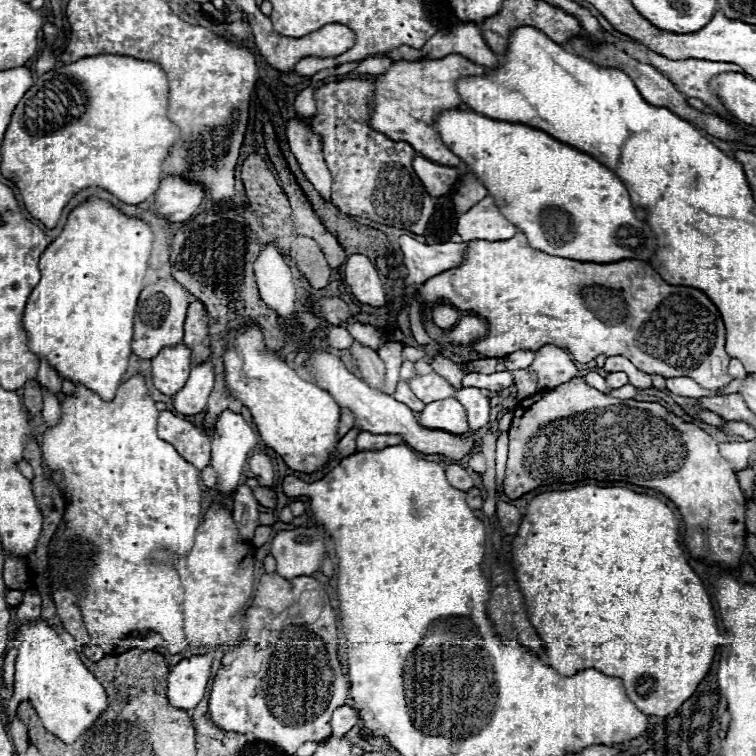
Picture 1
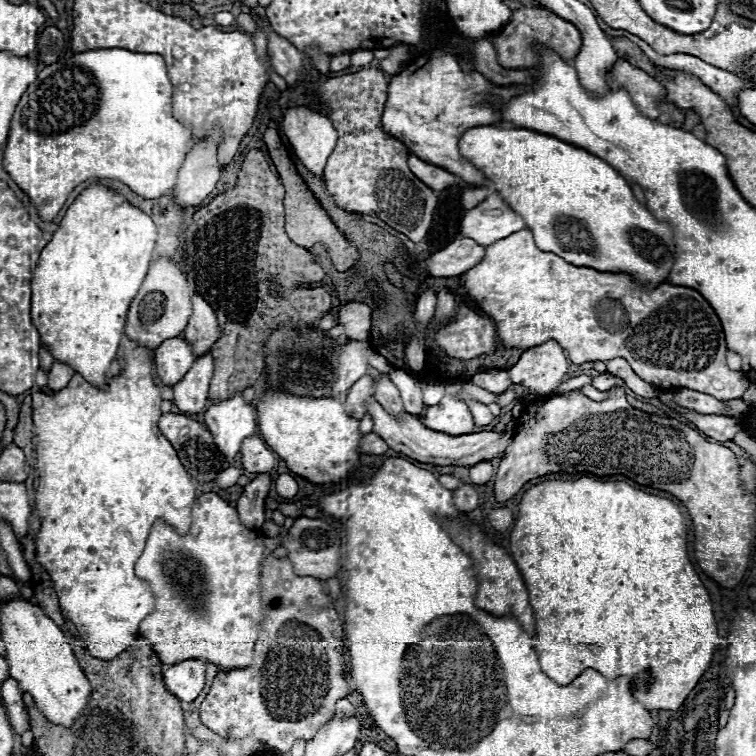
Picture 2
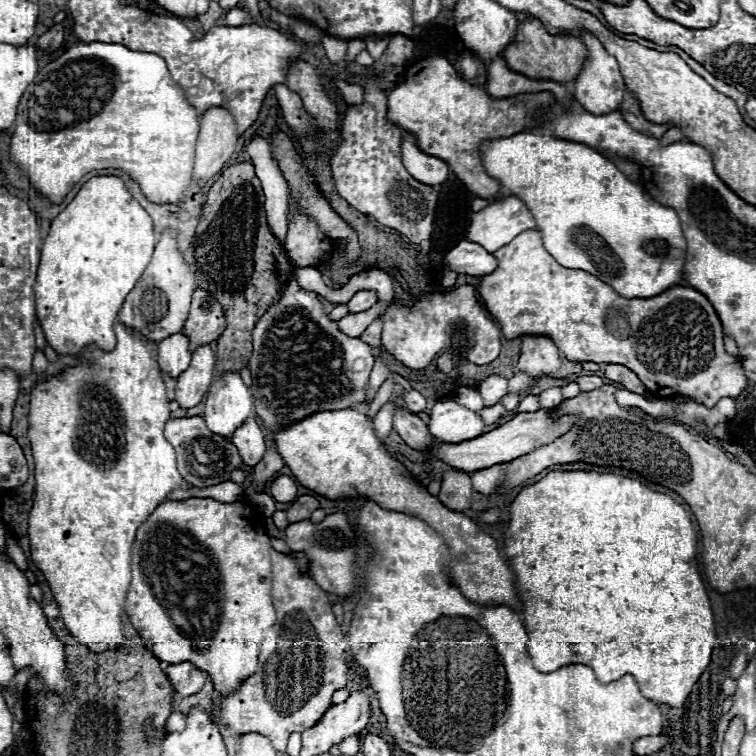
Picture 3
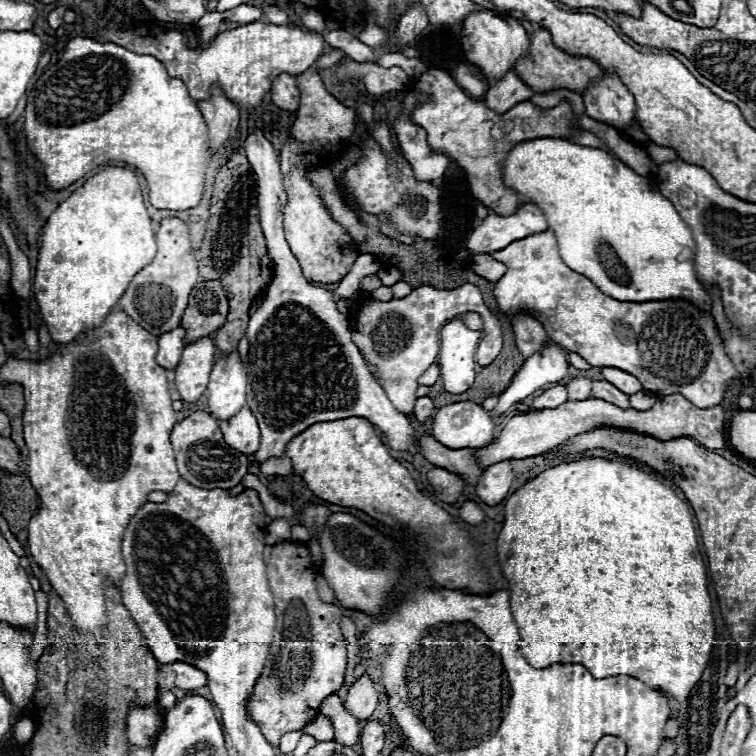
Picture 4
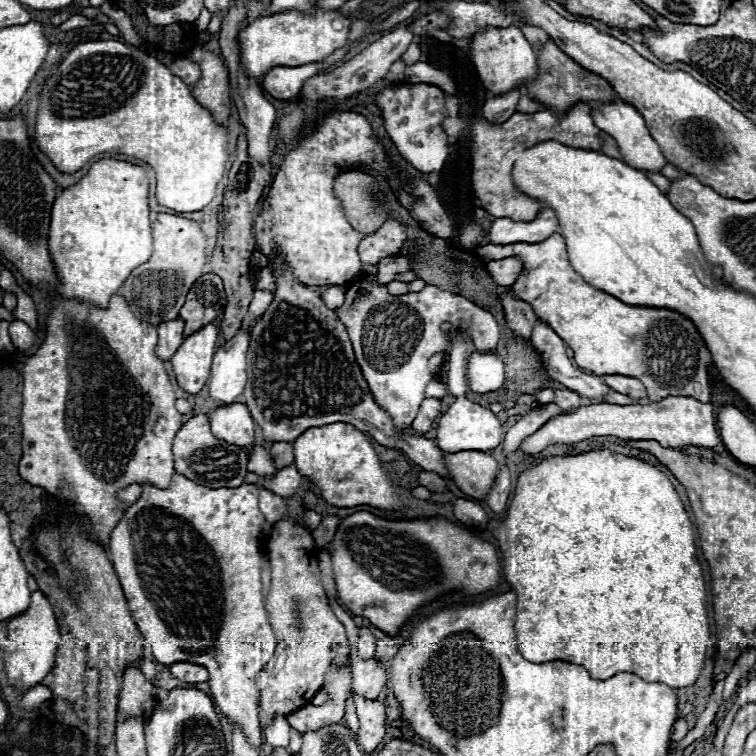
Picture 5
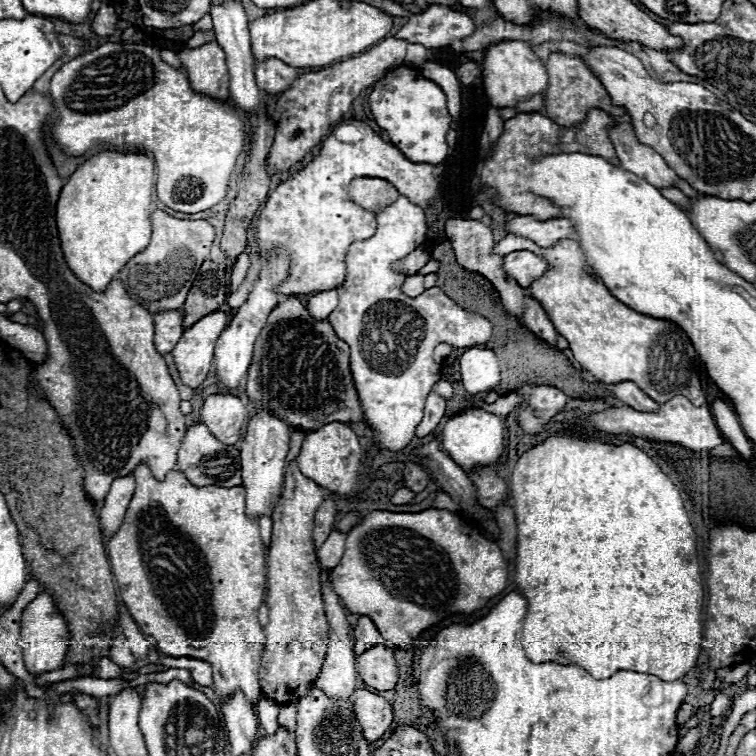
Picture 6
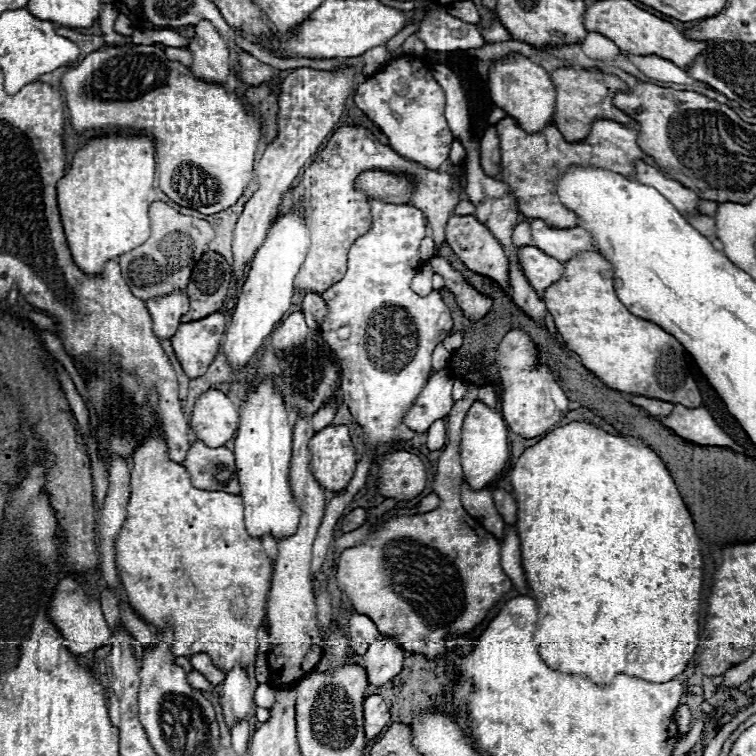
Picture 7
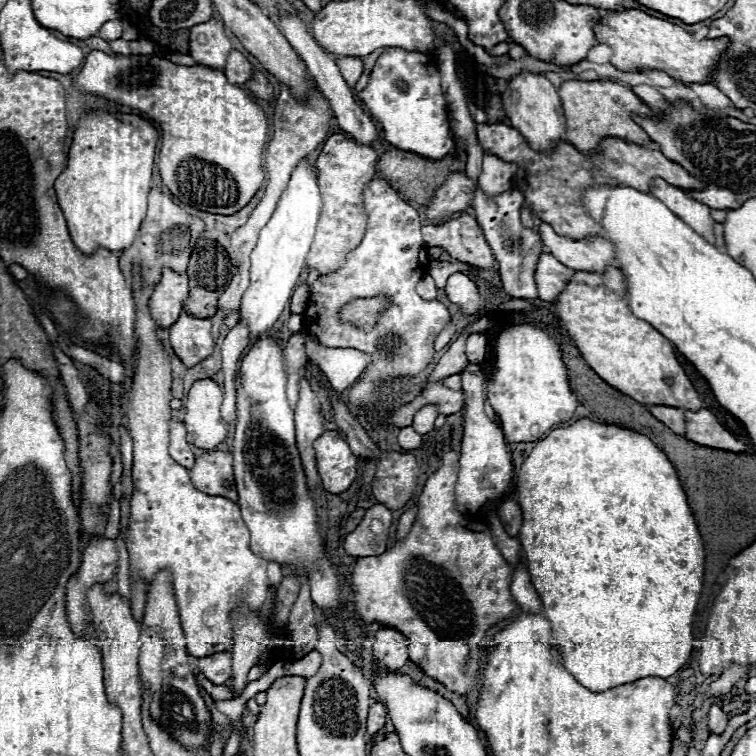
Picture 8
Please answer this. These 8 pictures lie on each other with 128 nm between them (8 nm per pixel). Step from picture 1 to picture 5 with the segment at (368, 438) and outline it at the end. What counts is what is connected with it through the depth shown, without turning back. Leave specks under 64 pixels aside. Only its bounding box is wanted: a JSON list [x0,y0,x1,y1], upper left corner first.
[336,272,500,428]

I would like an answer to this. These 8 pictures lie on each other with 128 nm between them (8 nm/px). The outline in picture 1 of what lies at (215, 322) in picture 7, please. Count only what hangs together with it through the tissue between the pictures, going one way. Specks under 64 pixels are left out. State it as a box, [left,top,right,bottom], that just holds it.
[174,362,214,416]

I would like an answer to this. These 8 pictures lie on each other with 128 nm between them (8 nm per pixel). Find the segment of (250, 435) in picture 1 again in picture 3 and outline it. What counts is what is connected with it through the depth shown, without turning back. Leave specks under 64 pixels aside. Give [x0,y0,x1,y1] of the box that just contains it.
[204,374,254,440]

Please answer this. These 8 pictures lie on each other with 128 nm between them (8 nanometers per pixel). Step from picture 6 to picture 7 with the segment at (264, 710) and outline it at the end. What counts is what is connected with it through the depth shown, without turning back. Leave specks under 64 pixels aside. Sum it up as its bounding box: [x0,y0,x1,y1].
[254,684,276,710]

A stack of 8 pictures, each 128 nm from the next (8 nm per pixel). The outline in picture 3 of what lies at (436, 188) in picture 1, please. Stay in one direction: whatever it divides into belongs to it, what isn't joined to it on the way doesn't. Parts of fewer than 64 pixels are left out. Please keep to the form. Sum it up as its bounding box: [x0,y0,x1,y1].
[402,134,448,186]

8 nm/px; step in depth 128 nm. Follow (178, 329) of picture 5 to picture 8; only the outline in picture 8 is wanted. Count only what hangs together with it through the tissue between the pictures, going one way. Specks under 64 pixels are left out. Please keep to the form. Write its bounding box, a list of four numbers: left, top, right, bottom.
[148,270,188,328]

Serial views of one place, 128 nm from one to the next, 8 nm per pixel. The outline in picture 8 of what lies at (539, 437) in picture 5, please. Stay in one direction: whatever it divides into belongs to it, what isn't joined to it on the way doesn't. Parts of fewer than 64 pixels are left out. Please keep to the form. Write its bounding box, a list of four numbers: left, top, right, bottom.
[686,408,746,452]

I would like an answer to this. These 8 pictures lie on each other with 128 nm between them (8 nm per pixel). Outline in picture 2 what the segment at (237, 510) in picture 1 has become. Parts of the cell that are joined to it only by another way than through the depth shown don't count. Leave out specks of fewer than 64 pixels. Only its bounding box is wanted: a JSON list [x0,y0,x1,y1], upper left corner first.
[236,474,272,528]

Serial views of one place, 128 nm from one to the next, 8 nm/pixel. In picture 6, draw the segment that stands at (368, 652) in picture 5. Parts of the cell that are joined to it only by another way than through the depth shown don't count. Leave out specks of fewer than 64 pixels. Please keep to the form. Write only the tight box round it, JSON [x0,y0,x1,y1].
[354,616,384,654]

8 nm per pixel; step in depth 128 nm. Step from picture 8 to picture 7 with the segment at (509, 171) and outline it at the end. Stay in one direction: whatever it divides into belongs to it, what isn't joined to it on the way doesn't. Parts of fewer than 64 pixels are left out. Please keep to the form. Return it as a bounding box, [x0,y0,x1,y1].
[480,126,500,178]

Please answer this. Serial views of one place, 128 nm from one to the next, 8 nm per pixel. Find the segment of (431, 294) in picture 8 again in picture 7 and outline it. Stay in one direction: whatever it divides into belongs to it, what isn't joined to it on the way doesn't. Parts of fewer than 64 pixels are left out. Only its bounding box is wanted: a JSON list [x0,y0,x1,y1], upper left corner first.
[412,262,434,296]

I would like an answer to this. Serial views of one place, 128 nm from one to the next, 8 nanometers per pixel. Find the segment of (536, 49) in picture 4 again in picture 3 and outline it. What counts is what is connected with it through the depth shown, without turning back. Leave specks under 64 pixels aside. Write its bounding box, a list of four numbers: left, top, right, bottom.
[502,18,586,82]

